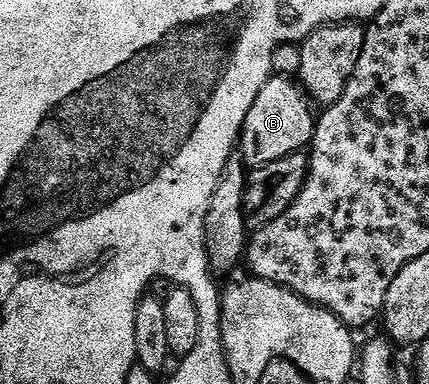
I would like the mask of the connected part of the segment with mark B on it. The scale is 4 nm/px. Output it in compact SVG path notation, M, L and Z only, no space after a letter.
M276 75L270 77L267 84L259 91L259 95L255 95L255 103L251 103L251 111L247 111L247 119L241 128L239 155L246 166L270 165L287 155L302 152L313 139L315 112L313 113L312 108L314 109L314 106L305 96L305 90L296 80Z

